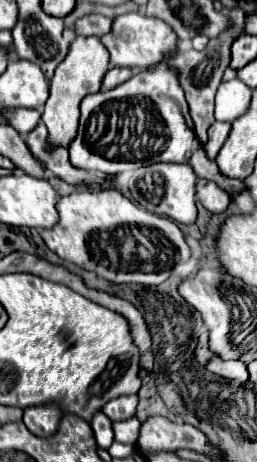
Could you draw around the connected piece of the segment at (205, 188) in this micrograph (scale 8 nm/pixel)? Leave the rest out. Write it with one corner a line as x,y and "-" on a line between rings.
205,178
197,180
197,200
213,214
225,212
231,204
231,196
219,186
215,186
215,182
209,182

